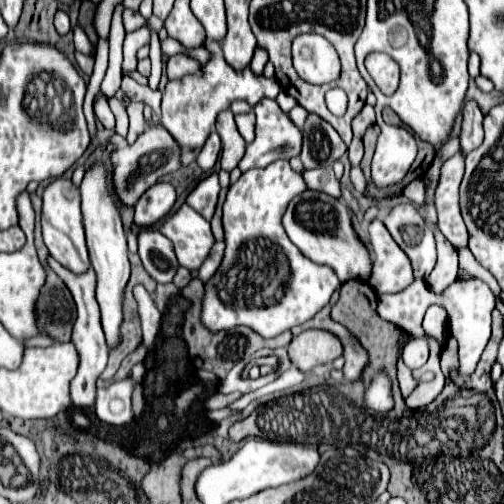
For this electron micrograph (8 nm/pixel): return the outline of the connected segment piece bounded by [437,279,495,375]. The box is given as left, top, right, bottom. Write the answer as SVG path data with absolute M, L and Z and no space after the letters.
M469 279L467 283L455 281L441 297L437 297L437 303L447 309L450 334L459 343L459 365L463 371L461 375L471 375L491 337L491 311L495 309L495 295L487 287L487 283L479 279Z

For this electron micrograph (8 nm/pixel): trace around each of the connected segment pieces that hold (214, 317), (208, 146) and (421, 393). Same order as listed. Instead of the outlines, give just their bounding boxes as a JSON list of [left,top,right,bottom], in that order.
[[201,159,339,337],[197,131,221,171],[409,337,445,409]]

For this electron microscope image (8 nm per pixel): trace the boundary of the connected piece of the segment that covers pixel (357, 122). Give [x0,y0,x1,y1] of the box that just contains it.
[353,105,375,147]

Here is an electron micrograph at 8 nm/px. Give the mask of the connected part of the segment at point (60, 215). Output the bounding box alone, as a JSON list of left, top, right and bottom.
[41,177,89,271]

